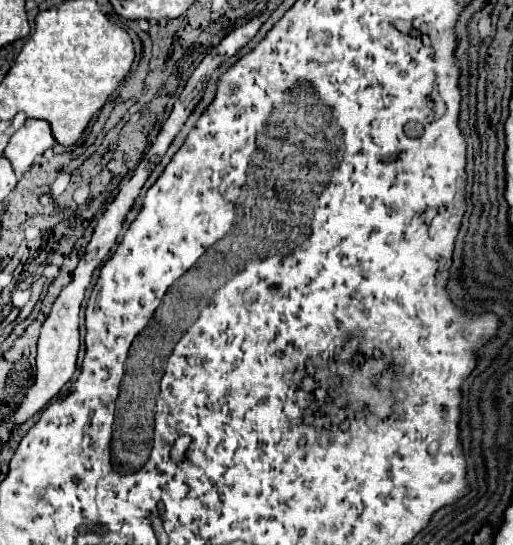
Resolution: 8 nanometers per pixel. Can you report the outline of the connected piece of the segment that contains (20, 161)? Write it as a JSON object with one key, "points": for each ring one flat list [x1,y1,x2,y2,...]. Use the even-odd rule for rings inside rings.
{"points":[[28,118,26,124,10,138,4,156,12,162,12,168,18,178,30,170,36,156,42,156,48,148,54,148,56,140,52,138,52,128,44,120]]}

